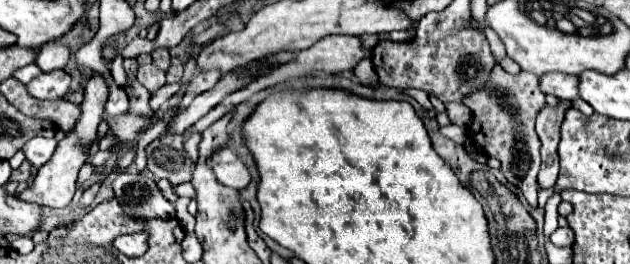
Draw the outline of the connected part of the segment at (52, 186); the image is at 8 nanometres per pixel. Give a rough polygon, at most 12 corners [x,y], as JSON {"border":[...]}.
{"border":[[92,71],[74,127],[20,201],[70,205],[110,85]]}

